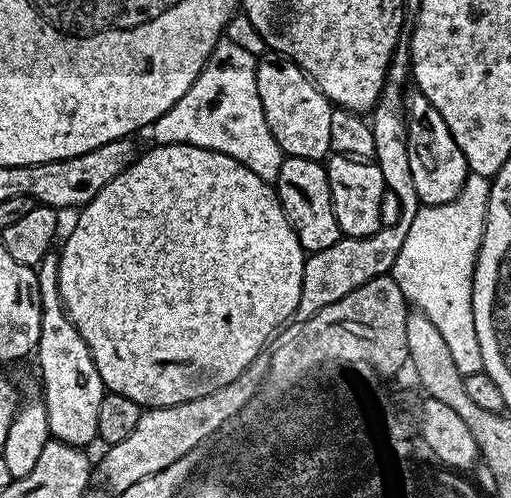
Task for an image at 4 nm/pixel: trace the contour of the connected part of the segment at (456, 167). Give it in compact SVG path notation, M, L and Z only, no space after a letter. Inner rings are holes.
M418 92L407 95L406 117L411 175L421 203L437 206L454 200L454 196L462 192L470 171L466 156L462 156L458 144L454 144L454 136L450 136L450 128L446 128L446 120L442 120L430 100Z

